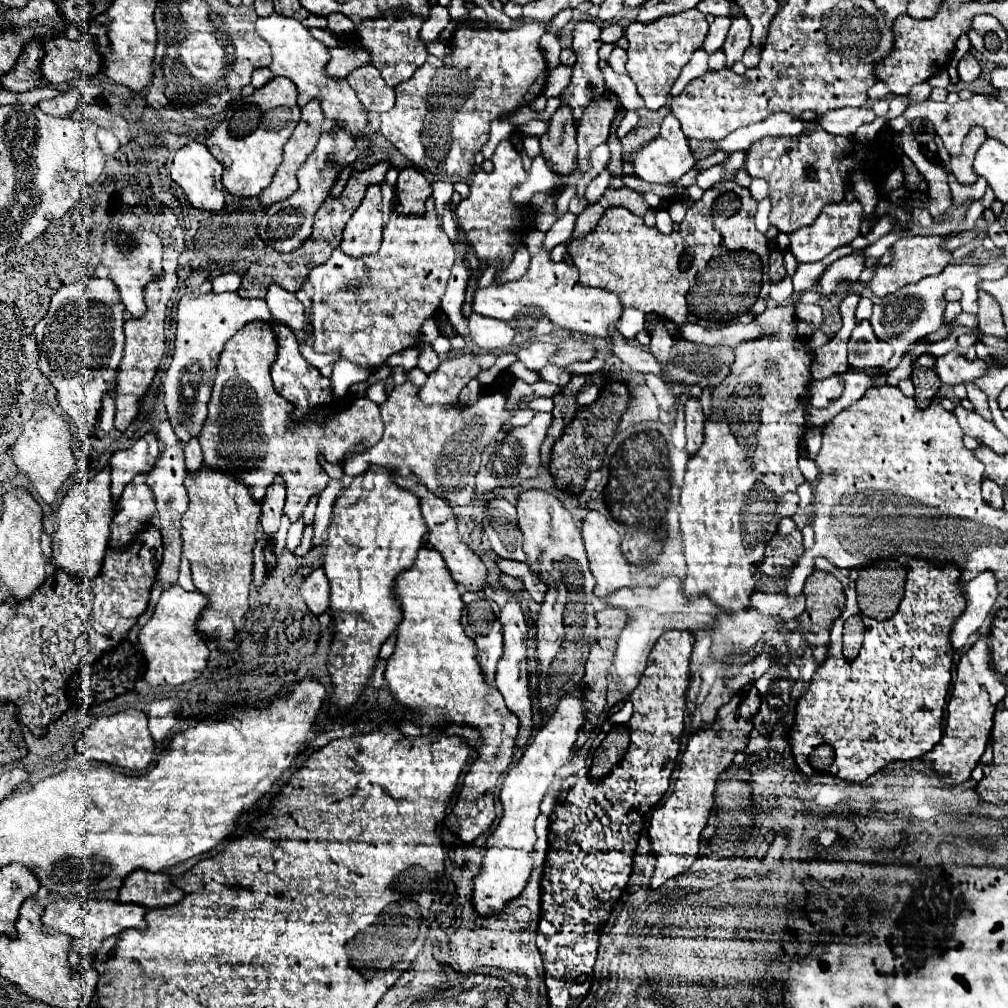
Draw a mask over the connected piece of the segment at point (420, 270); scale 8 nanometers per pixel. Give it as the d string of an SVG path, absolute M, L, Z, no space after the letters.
M432 197L428 199L424 217L404 217L398 213L390 213L390 223L384 229L382 247L376 255L354 259L342 253L342 249L334 249L330 259L314 267L312 273L308 275L308 281L314 287L312 295L314 349L318 353L340 349L344 359L350 359L370 369L378 369L390 355L418 345L422 323L440 307L452 263L454 263L454 247L438 225Z

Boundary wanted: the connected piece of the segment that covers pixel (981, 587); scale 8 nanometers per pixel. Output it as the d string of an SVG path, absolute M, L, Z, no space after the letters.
M982 573L980 577L964 585L964 597L966 597L966 609L958 617L950 633L950 647L954 651L960 651L968 643L970 635L980 629L980 625L984 623L986 615L990 613L998 597L996 579L992 577L992 573Z

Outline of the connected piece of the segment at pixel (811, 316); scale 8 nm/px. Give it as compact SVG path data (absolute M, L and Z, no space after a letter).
M798 303L796 305L796 317L800 321L810 323L812 325L812 333L816 333L820 323L822 323L822 309L816 303Z

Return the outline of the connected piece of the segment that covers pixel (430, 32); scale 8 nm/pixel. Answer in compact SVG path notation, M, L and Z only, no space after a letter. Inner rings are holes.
M434 5L432 9L430 9L430 15L428 15L428 19L424 21L424 25L422 25L422 31L420 31L420 37L424 39L424 41L434 41L434 39L438 39L440 37L440 33L448 27L448 23L450 23L450 15L448 15L448 9L446 7L442 7L442 5Z

